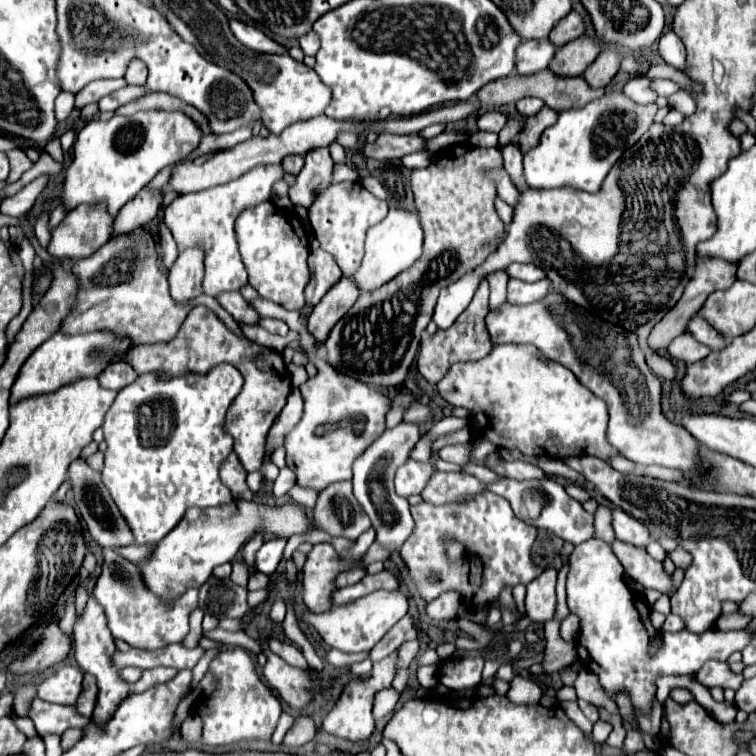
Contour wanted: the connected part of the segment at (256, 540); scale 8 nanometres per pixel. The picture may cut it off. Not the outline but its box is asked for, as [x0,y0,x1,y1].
[242,535,262,569]

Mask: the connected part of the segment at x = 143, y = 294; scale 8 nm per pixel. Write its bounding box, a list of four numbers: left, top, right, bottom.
[60,229,244,345]

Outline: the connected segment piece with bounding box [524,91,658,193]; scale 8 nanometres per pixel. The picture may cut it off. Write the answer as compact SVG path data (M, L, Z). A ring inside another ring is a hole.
M606 91L602 99L588 103L582 109L568 109L558 115L558 121L548 127L540 143L524 155L524 177L534 189L574 187L578 191L596 193L620 155L632 147L646 129L654 123L656 105L636 105L622 91Z

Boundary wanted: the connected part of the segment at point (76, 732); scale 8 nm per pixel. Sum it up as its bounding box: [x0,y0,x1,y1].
[62,729,84,749]

